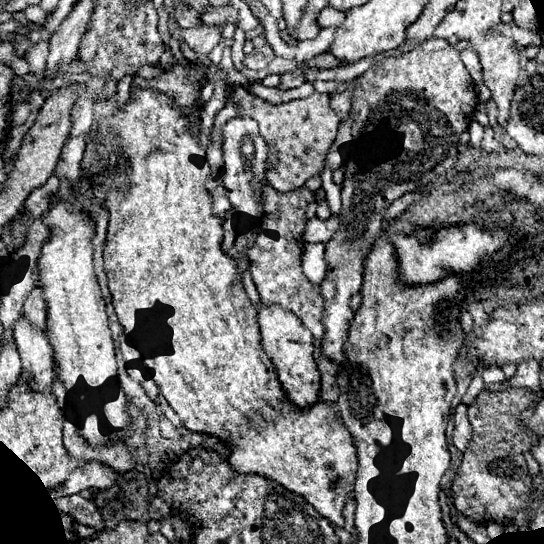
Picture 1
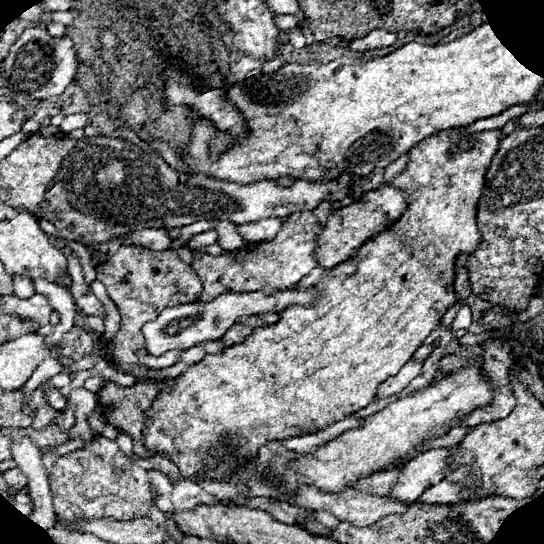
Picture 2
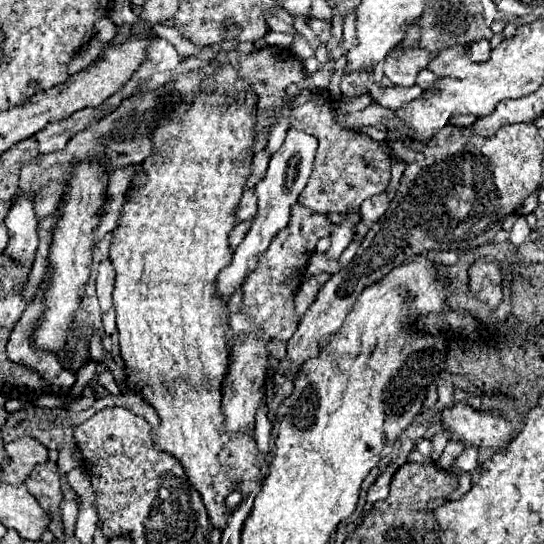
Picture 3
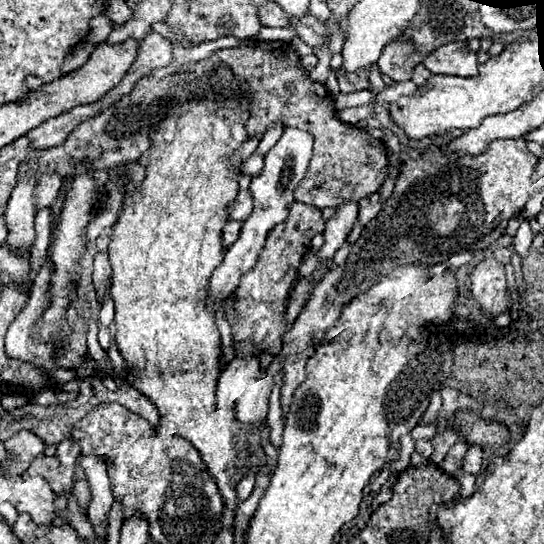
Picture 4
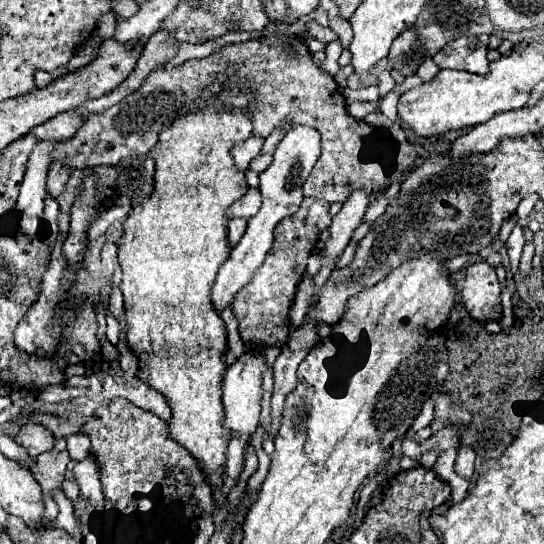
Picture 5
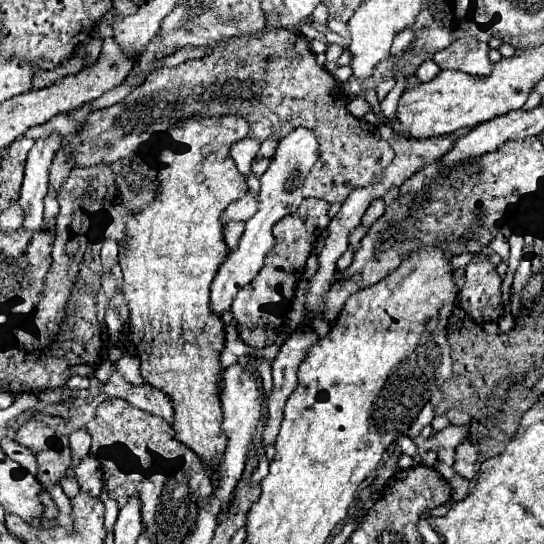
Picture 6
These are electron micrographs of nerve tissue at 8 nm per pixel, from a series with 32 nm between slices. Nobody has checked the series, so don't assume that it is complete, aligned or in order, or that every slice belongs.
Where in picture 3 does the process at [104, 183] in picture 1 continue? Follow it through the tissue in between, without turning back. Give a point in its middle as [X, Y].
[172, 242]

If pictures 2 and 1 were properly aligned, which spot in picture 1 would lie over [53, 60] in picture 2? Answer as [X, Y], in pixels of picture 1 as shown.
[541, 135]

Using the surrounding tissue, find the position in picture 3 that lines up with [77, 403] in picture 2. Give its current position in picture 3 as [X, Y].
[306, 39]

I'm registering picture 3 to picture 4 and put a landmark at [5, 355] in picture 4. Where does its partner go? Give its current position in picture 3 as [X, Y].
[8, 359]

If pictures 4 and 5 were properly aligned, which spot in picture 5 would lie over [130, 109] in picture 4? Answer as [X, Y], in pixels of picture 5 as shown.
[138, 104]

